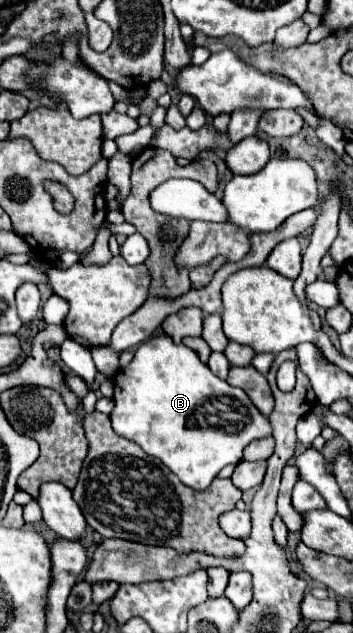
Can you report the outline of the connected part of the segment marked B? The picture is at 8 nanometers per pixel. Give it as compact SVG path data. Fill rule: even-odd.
M156 335L138 345L134 359L114 375L114 403L110 415L114 431L138 443L148 455L158 457L184 485L196 491L206 489L222 467L240 463L248 443L272 435L270 421L254 407L242 389L218 379L192 349L184 343L174 343L168 335ZM222 395L240 399L252 413L252 423L240 433L230 435L204 421L210 399Z

